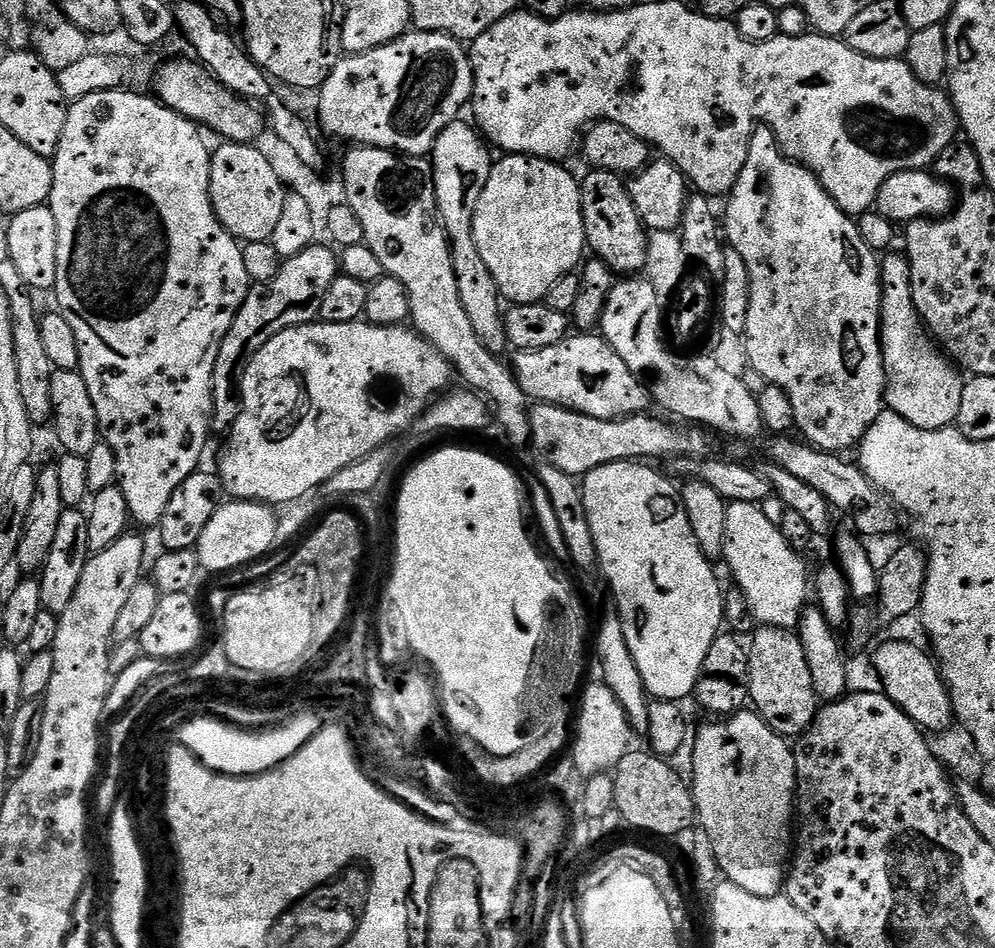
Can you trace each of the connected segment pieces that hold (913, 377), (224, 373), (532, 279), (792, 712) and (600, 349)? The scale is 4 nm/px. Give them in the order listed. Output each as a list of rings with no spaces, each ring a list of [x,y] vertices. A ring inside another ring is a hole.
[[[903,255],[883,257],[880,266],[880,298],[882,301],[882,349],[884,366],[887,372],[886,404],[891,411],[897,412],[903,420],[926,430],[938,430],[955,425],[958,406],[962,406],[962,390],[966,383],[961,369],[941,349],[937,341],[930,335],[915,311],[910,310],[912,304],[912,268]],[[909,336],[916,340],[916,348],[899,348],[892,340],[904,340]]]
[[[313,242],[296,256],[285,259],[280,265],[280,273],[271,284],[263,289],[264,296],[249,295],[244,308],[234,318],[234,326],[226,334],[214,366],[212,379],[212,427],[217,433],[227,433],[238,422],[240,413],[240,381],[244,368],[252,361],[252,356],[270,342],[282,330],[296,328],[299,324],[311,324],[322,310],[322,298],[330,290],[330,282],[338,275],[338,256],[326,245]]]
[[[508,154],[503,158],[505,160],[497,159],[493,163],[490,178],[476,203],[472,226],[474,242],[505,301],[512,300],[508,302],[513,305],[538,304],[547,297],[558,278],[573,275],[585,259],[588,239],[584,229],[584,207],[580,201],[581,181],[575,180],[560,162],[519,154]]]
[[[759,627],[748,646],[749,701],[764,718],[763,723],[785,738],[796,738],[807,731],[818,715],[820,699],[806,663],[799,635],[786,628]]]
[[[569,334],[562,342],[546,346],[546,350],[513,355],[510,364],[522,391],[533,401],[557,404],[603,421],[645,413],[650,402],[652,404],[652,392],[641,384],[635,376],[637,373],[628,368],[627,363],[605,342],[603,335],[576,335]]]

